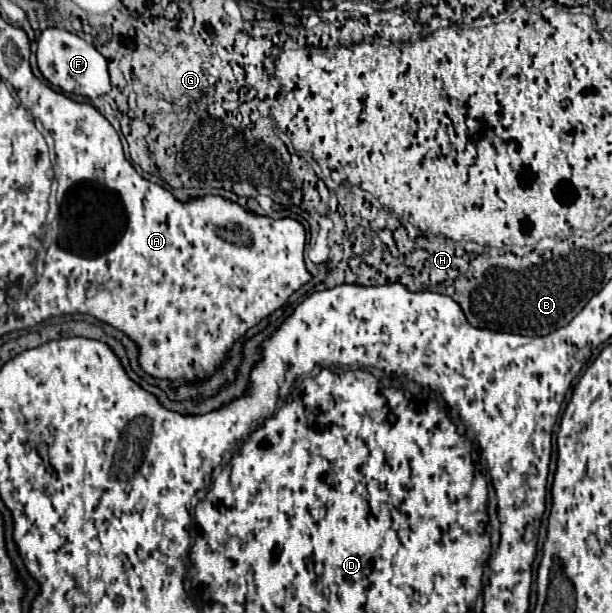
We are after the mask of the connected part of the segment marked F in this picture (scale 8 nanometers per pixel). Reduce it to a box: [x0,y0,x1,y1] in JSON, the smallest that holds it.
[37,28,111,100]

